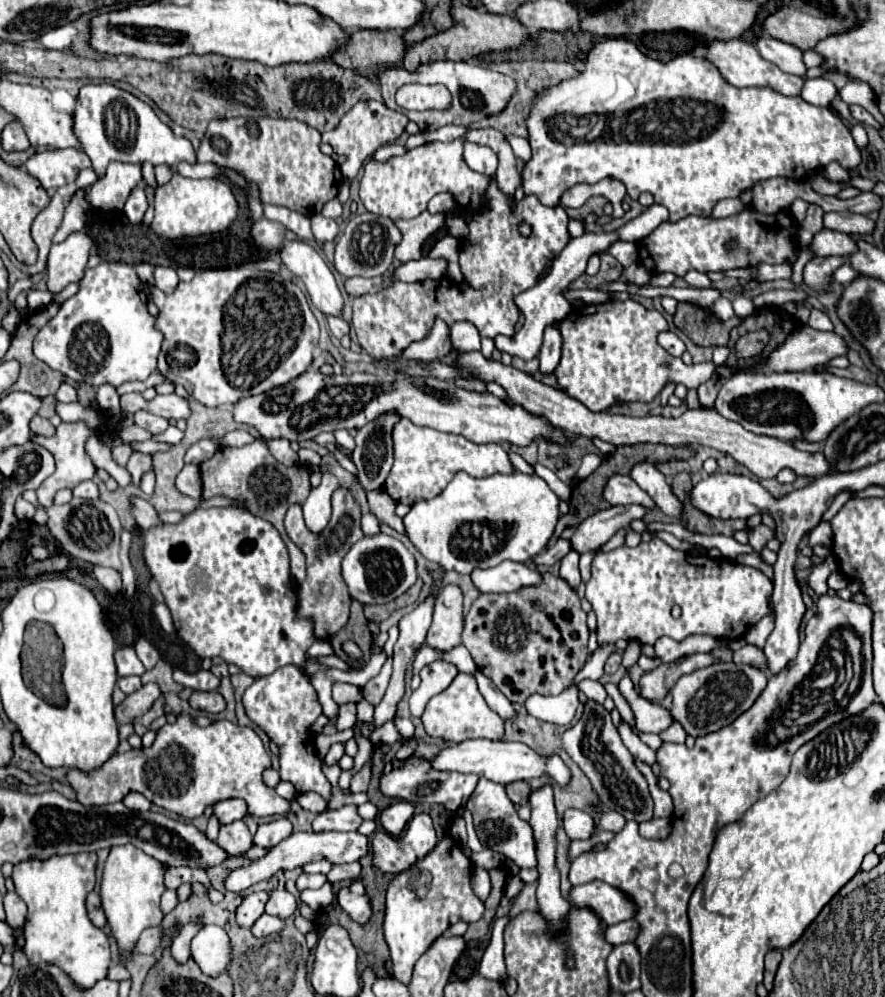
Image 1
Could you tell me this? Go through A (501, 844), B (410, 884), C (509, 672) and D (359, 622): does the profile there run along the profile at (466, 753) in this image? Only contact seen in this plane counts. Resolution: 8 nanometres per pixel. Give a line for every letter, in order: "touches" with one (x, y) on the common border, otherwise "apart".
A: touches (492, 780)
B: apart
C: apart
D: apart

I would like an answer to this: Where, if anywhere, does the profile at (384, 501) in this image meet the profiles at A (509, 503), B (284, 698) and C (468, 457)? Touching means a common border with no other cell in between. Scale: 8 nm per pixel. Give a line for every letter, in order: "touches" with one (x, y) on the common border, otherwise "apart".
A: touches (403, 527)
B: apart
C: touches (389, 496)

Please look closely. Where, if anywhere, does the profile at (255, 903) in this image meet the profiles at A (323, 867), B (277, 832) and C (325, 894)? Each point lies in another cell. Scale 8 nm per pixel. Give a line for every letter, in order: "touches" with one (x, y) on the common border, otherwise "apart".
A: apart
B: apart
C: apart

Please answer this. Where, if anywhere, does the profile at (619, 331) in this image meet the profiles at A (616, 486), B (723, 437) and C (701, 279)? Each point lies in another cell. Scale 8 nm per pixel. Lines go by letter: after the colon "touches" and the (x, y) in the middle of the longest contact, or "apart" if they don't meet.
A: apart
B: touches (581, 402)
C: apart

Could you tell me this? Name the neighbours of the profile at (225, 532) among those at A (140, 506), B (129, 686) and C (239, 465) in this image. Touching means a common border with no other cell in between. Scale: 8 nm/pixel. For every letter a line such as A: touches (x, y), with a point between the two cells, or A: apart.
A: touches (152, 528)
B: apart
C: touches (280, 538)

